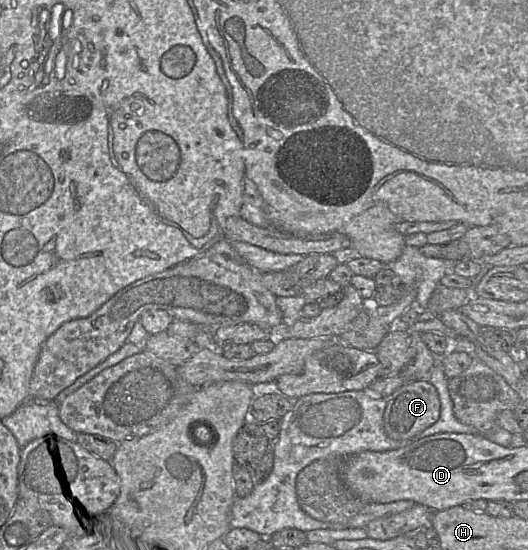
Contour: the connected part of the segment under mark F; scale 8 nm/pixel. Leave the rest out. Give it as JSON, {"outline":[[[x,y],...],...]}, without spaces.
{"outline":[[[426,379],[404,383],[386,398],[384,430],[391,439],[408,442],[437,422],[440,410],[441,403],[437,390]]]}

